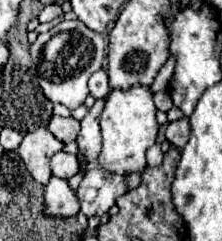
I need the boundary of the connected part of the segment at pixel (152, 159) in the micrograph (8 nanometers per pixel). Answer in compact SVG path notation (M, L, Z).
M159 144L151 146L146 153L147 165L151 167L160 166L163 161L163 152Z

